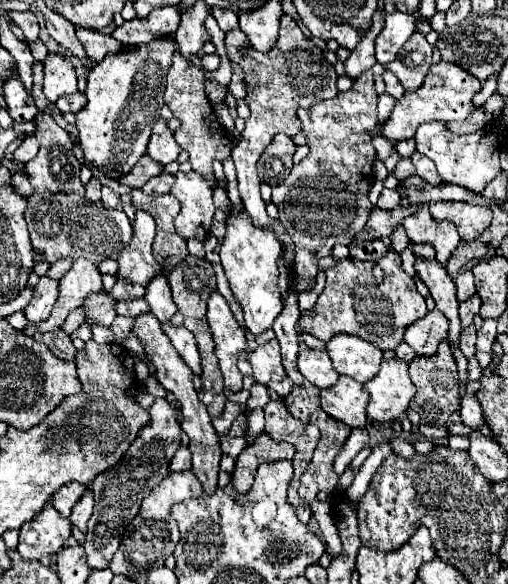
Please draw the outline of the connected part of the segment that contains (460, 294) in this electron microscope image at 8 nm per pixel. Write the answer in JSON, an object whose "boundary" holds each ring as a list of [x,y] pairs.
{"boundary":[[[461,272],[455,278],[455,286],[457,286],[457,300],[465,302],[475,294],[475,284],[473,284],[473,272]]]}

